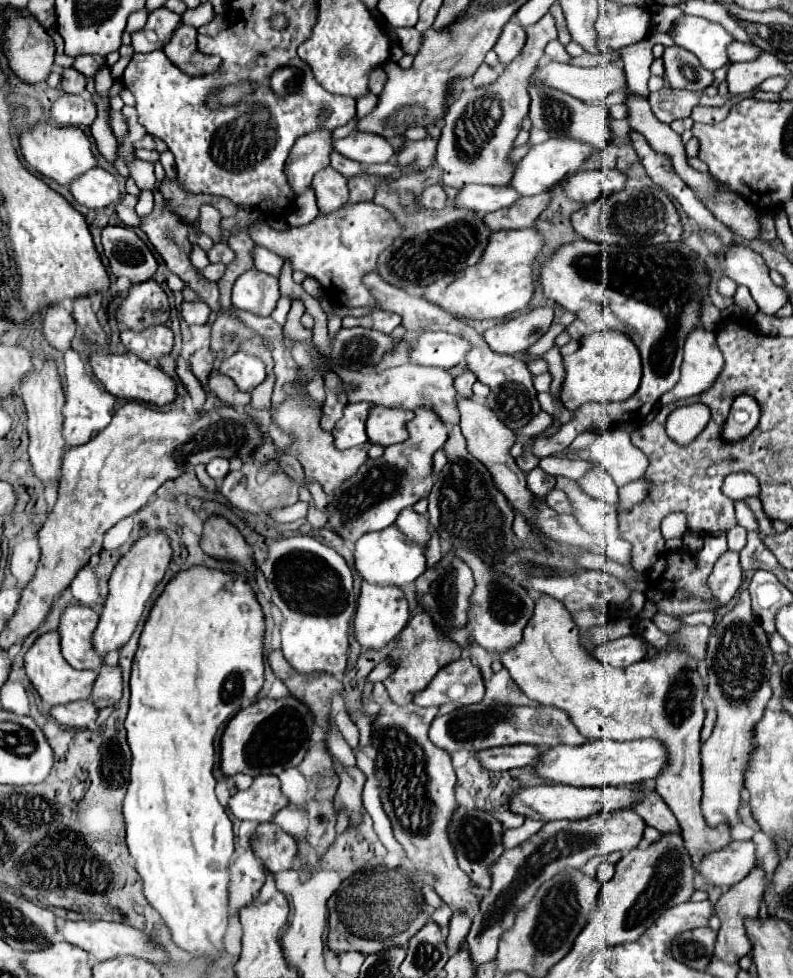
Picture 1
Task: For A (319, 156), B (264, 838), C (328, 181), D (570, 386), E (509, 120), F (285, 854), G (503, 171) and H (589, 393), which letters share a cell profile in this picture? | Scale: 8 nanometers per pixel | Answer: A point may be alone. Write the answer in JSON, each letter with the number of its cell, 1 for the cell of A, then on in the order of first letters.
{"A":1,"B":2,"C":3,"D":4,"E":5,"F":2,"G":5,"H":4}

